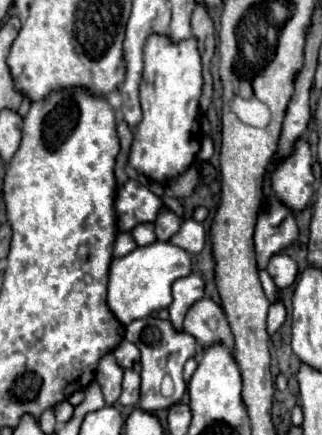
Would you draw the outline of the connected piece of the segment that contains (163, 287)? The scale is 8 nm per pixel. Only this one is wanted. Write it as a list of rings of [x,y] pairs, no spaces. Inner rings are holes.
[[[154,242],[132,250],[122,258],[114,258],[108,273],[108,306],[114,316],[128,326],[132,320],[146,318],[162,308],[168,308],[172,302],[172,284],[178,278],[192,272],[194,262],[192,254],[174,246],[172,242]]]

